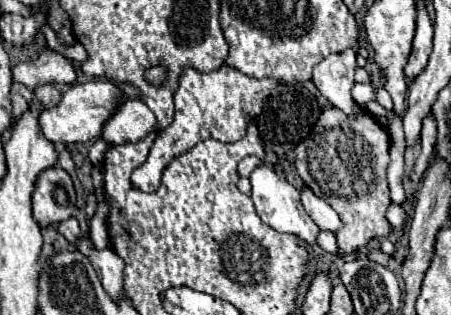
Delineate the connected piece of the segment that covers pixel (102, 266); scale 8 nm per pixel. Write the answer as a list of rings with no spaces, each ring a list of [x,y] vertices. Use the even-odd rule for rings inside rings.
[[[89,233],[79,239],[77,251],[91,261],[107,293],[119,299],[123,295],[123,259],[117,253],[113,253],[113,249],[95,249]]]

